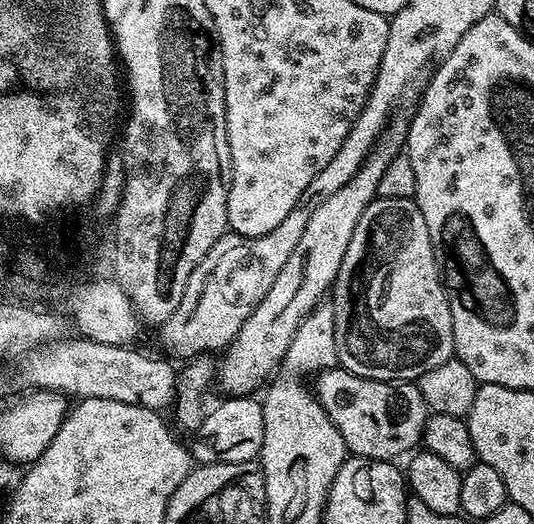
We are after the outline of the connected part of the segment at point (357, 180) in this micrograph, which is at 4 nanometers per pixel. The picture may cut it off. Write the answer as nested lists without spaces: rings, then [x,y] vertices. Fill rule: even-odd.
[[[393,118],[380,132],[379,139],[372,147],[372,152],[362,161],[358,173],[354,173],[354,177],[350,181],[346,181],[346,185],[342,185],[342,189],[338,189],[332,195],[323,196],[309,210],[306,229],[302,229],[302,237],[298,237],[298,245],[294,245],[290,257],[286,257],[286,265],[282,265],[282,273],[278,273],[278,277],[274,277],[274,285],[270,285],[270,291],[266,293],[266,297],[262,297],[262,301],[256,306],[254,313],[250,313],[250,317],[246,317],[242,329],[238,329],[238,333],[231,343],[224,348],[219,356],[215,382],[220,383],[225,396],[251,396],[252,390],[264,378],[267,380],[273,374],[271,371],[275,367],[279,368],[283,364],[284,354],[286,349],[290,349],[290,341],[294,337],[298,325],[302,325],[305,317],[331,292],[332,283],[342,265],[342,257],[346,257],[346,245],[350,245],[354,225],[358,225],[358,217],[362,217],[362,209],[366,209],[366,205],[370,205],[373,199],[377,198],[376,190],[382,173],[388,168],[390,161],[394,161],[394,157],[398,157],[405,150],[408,141],[408,123],[405,120],[395,119]]]

